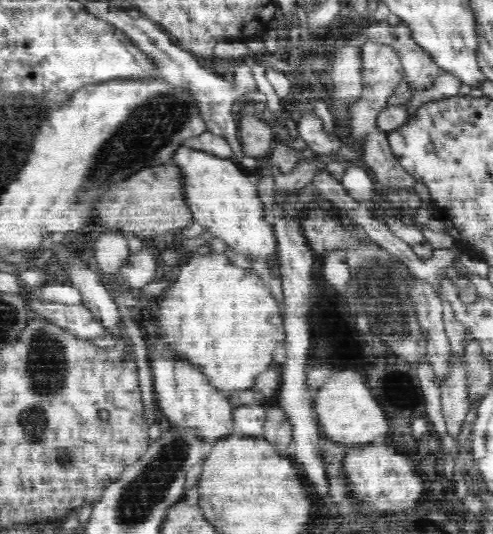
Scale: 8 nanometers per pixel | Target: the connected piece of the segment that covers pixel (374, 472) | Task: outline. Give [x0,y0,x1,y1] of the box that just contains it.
[344,445,424,513]

